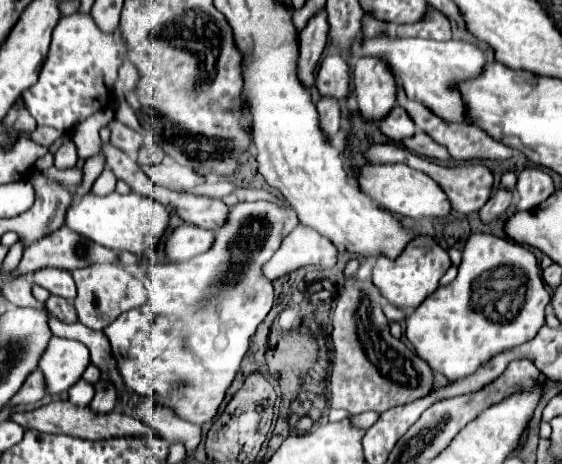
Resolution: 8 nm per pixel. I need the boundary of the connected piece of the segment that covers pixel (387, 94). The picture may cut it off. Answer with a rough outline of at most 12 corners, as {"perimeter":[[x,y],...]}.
{"perimeter":[[380,57],[354,63],[358,109],[380,119],[396,103],[396,81]]}

